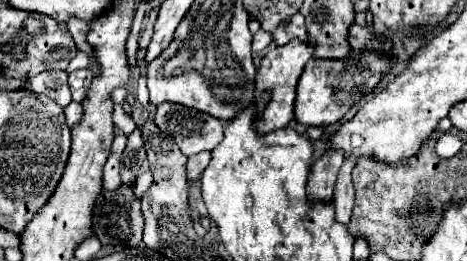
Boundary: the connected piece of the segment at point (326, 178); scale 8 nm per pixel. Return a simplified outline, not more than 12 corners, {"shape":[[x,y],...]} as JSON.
{"shape":[[327,149],[313,163],[309,199],[333,199],[343,151]]}

